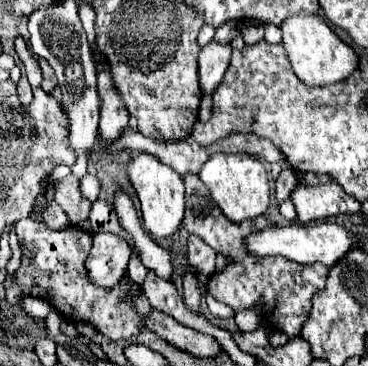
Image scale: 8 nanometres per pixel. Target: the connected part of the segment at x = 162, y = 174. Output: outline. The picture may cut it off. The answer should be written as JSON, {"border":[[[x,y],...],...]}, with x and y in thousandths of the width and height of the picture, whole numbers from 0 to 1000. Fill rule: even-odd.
{"border":[[[378,421],[372,432],[361,432],[345,470],[351,470],[356,503],[378,536],[389,617],[405,634],[405,645],[410,650],[454,650],[454,645],[476,639],[492,617],[497,579],[503,579],[503,557],[497,557],[503,514],[497,514],[492,481],[410,421]]]}

